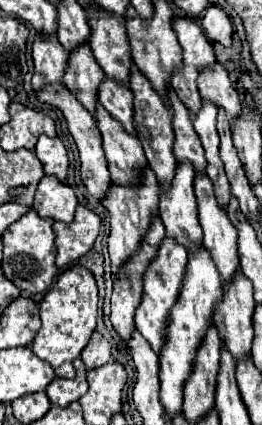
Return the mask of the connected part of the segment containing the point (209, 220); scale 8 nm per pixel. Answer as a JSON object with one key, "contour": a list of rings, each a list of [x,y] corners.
{"contour":[[[196,174],[194,192],[198,198],[200,226],[204,230],[204,248],[210,252],[222,280],[228,284],[240,268],[236,228],[228,220],[228,214],[218,206],[210,178]]]}

